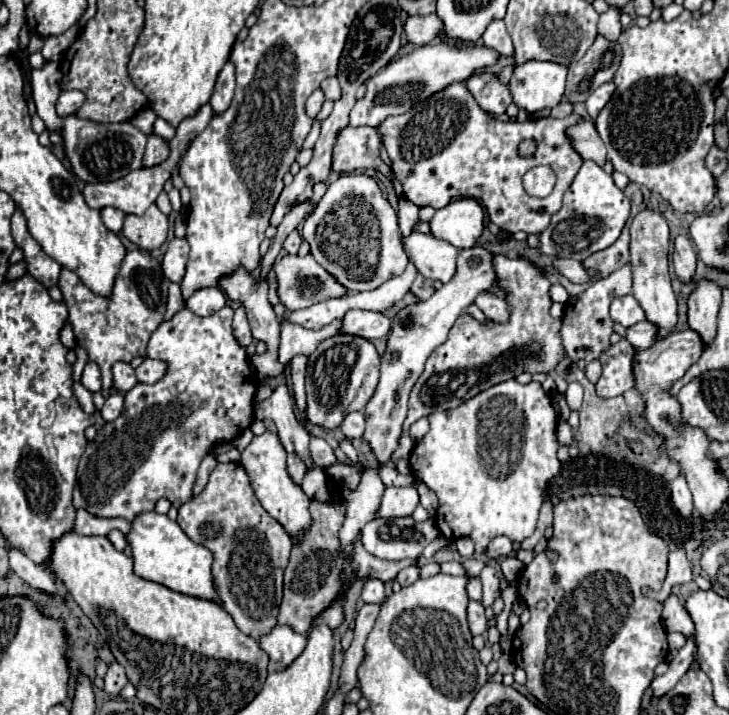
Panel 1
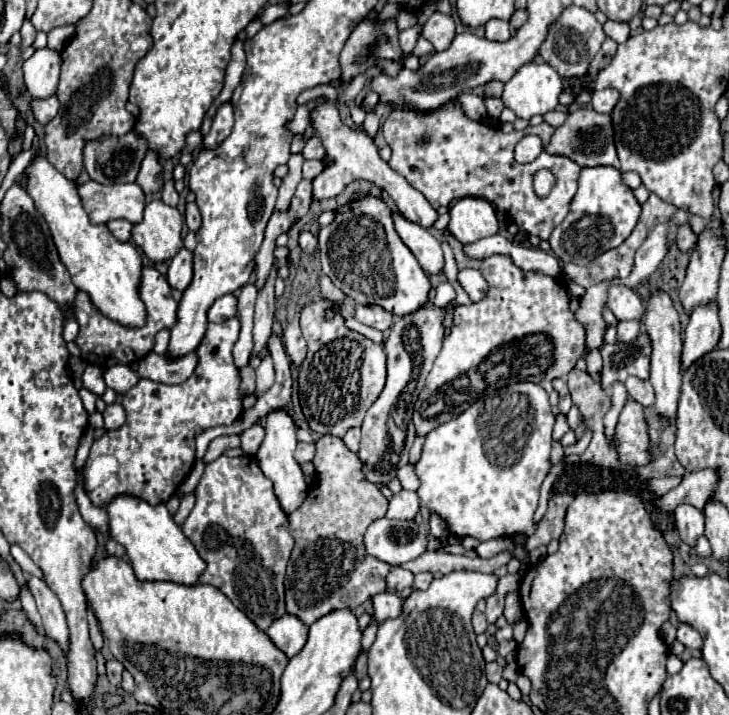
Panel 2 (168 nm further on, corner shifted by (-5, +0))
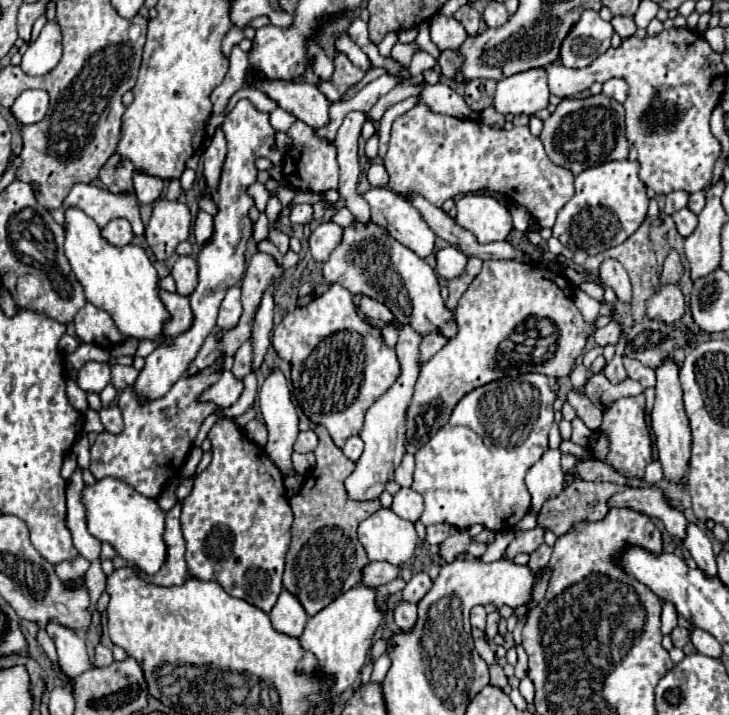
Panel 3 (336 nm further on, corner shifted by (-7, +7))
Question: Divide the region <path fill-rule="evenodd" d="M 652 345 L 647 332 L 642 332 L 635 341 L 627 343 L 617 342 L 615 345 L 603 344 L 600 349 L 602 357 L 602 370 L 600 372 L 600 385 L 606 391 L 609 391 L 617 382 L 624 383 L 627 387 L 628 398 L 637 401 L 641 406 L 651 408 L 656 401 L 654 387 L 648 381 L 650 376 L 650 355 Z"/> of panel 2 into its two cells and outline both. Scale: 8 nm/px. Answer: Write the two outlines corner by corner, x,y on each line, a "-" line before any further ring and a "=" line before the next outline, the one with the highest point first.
642,332
635,341
603,344
600,349
602,370
600,385
609,391
617,382
625,384
628,377
648,380
650,376
650,355
652,345
647,332
=
628,377
625,381
628,398
637,401
641,406
651,408
656,401
654,387
648,380
641,380
637,377

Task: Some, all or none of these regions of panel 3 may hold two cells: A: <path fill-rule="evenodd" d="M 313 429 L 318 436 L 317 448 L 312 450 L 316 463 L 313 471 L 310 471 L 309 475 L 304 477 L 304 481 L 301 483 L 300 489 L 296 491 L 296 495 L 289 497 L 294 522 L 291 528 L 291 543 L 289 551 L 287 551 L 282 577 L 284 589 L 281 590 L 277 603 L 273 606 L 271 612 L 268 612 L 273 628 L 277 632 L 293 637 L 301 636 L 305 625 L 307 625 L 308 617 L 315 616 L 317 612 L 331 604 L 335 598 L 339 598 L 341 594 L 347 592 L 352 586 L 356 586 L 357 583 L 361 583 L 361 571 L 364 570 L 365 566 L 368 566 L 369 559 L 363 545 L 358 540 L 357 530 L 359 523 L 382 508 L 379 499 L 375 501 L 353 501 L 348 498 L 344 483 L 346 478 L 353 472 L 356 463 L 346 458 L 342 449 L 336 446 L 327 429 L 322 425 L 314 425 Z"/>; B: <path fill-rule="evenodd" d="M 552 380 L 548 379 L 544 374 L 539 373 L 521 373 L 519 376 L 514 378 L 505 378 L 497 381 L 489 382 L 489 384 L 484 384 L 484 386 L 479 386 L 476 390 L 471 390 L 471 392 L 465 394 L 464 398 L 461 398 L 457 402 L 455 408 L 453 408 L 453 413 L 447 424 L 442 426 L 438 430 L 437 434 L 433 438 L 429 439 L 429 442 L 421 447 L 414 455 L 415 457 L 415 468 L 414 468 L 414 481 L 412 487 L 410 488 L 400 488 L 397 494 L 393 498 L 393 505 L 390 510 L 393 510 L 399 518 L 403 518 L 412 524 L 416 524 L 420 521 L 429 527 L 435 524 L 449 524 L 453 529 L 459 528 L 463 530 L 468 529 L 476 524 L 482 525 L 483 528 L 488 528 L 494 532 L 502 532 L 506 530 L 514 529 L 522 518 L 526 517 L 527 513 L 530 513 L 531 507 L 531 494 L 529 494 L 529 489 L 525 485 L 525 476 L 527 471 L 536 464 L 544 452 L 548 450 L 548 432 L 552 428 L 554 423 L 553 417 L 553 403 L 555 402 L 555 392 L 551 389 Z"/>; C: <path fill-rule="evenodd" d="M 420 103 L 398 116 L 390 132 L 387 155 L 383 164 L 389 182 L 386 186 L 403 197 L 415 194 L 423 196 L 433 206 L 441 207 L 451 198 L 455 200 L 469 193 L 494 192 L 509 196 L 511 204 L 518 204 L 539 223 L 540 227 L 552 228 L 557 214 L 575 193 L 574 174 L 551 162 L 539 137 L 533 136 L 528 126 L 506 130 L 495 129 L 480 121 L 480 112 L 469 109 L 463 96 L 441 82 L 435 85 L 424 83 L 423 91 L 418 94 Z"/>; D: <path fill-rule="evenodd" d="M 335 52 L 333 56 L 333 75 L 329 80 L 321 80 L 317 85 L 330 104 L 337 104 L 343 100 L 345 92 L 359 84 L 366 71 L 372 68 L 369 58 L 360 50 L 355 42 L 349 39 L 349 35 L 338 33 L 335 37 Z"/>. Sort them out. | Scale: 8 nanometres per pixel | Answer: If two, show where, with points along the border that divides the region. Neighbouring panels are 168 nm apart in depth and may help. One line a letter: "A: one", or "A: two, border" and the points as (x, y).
A: two, border (284, 589), (297, 599), (308, 616)
B: two, border (411, 489), (414, 489), (423, 499), (423, 511), (419, 517), (420, 520)
C: two, border (420, 103), (426, 104), (438, 113), (445, 113), (464, 119), (472, 118), (479, 121)
D: two, border (339, 52), (341, 51), (356, 65), (366, 70)

